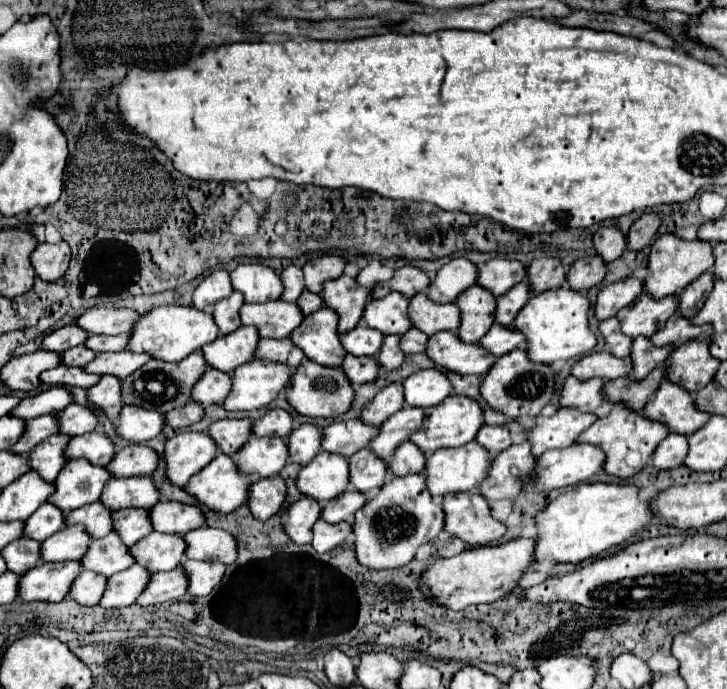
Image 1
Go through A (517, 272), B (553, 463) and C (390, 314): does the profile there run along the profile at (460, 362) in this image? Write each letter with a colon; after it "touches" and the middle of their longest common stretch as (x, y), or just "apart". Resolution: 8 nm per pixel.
A: apart
B: apart
C: apart

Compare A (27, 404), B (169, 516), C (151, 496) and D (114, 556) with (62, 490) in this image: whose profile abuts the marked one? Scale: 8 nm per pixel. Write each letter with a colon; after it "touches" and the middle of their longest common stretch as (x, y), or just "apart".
A: apart
B: apart
C: touches (103, 486)
D: apart

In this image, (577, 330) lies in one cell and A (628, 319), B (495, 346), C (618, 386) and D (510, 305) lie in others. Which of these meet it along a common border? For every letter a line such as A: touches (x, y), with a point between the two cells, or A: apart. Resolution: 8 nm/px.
A: apart
B: touches (521, 332)
C: apart
D: touches (521, 309)

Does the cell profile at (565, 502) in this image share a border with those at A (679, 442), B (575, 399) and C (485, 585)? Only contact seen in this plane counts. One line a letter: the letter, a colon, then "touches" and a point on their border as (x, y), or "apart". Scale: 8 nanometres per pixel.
A: apart
B: apart
C: touches (534, 549)

